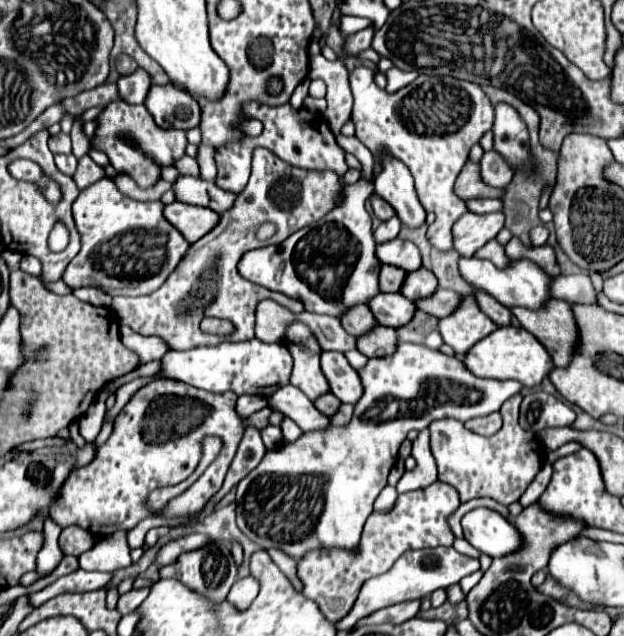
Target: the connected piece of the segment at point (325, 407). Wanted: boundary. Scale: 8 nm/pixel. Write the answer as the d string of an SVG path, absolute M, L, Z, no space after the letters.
M327 393L325 397L317 397L315 401L313 401L313 405L323 413L323 415L327 415L327 417L331 417L337 409L339 409L339 405L341 405L341 401L339 399L335 399L331 393Z

